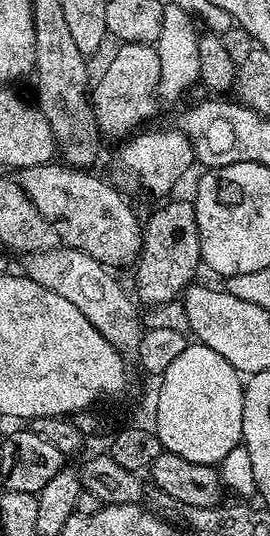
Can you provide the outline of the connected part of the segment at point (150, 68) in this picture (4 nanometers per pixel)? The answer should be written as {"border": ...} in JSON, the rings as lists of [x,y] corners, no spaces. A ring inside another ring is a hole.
{"border":[[[126,42],[116,48],[118,50],[114,52],[113,59],[106,64],[101,79],[98,82],[96,79],[91,90],[93,115],[98,131],[106,139],[117,138],[120,134],[132,135],[138,128],[152,123],[149,121],[157,114],[157,102],[159,103],[161,92],[156,45]]]}

